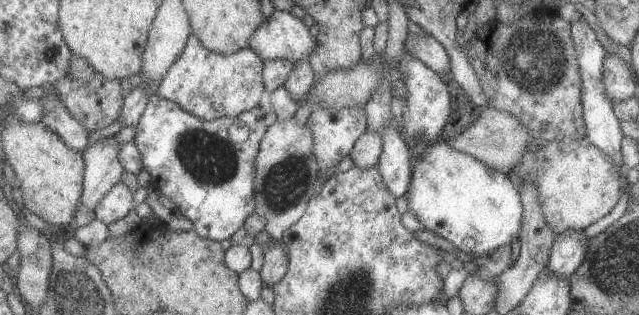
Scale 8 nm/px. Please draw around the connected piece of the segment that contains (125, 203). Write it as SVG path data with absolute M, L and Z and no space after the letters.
M122 181L98 204L97 219L110 225L126 217L135 207L134 192Z

